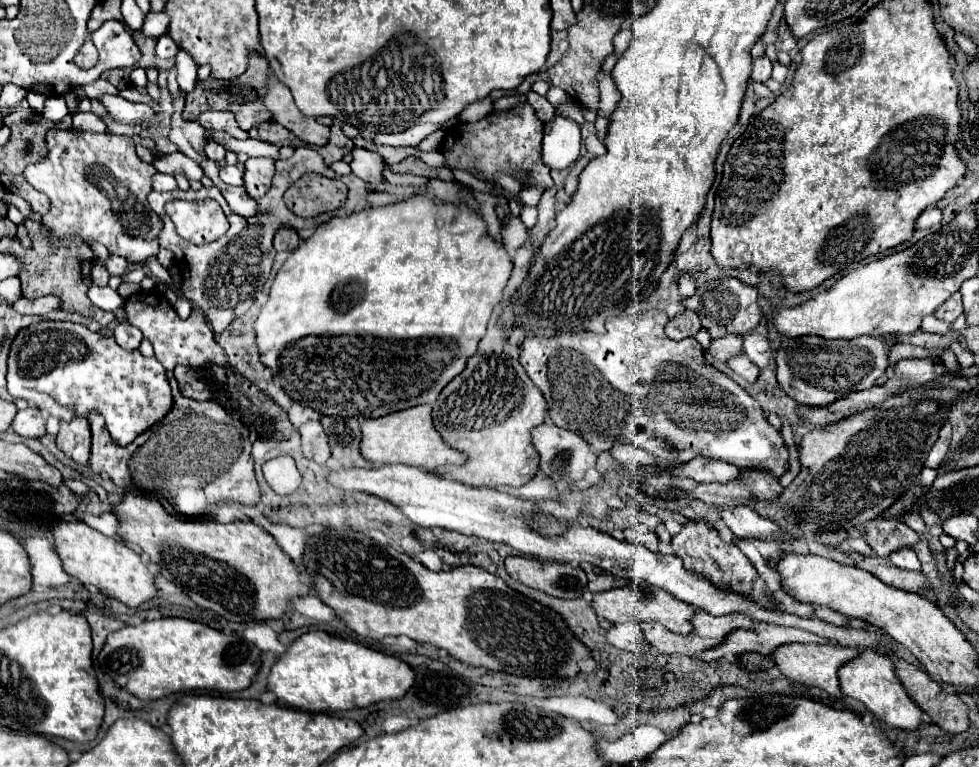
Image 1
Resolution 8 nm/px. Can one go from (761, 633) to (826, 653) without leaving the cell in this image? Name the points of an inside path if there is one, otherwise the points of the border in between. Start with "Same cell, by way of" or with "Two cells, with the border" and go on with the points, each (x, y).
Two cells, with the border (769, 655), (772, 653), (772, 650), (775, 650), (776, 648), (783, 646), (784, 644), (796, 642), (799, 642), (800, 644), (828, 643)

